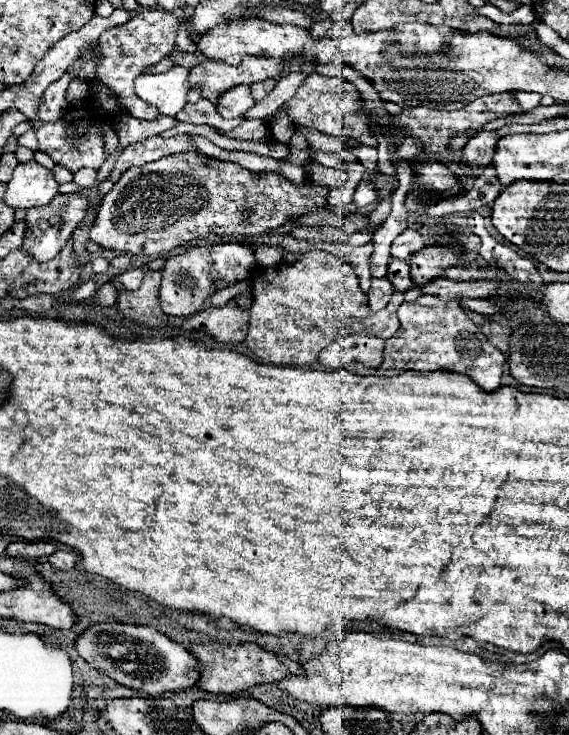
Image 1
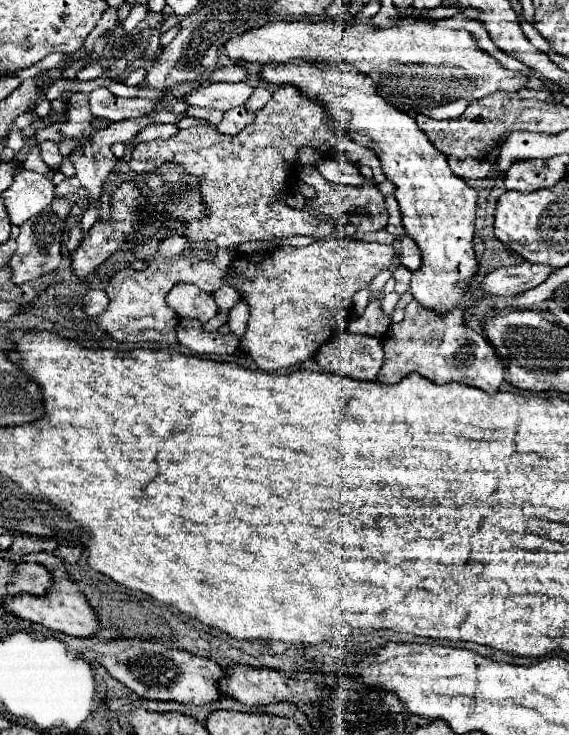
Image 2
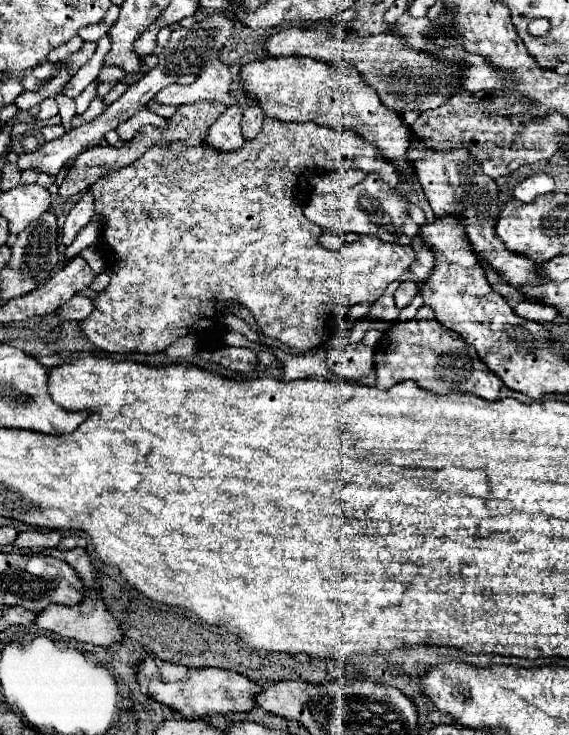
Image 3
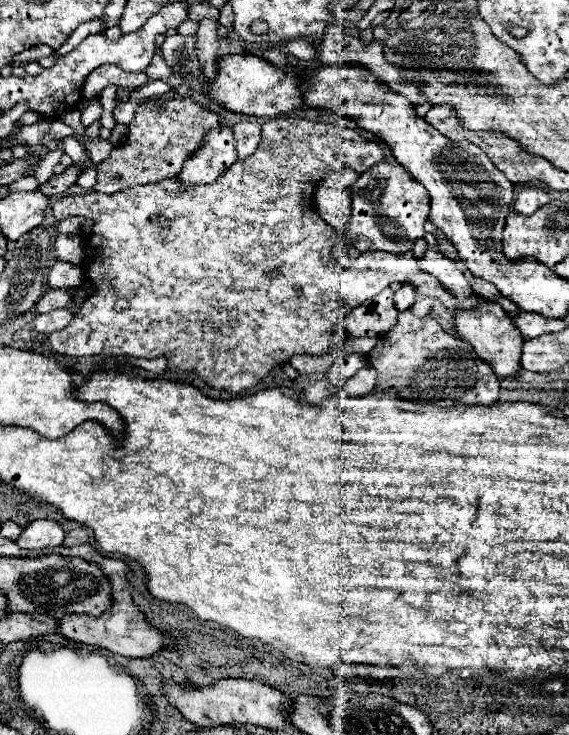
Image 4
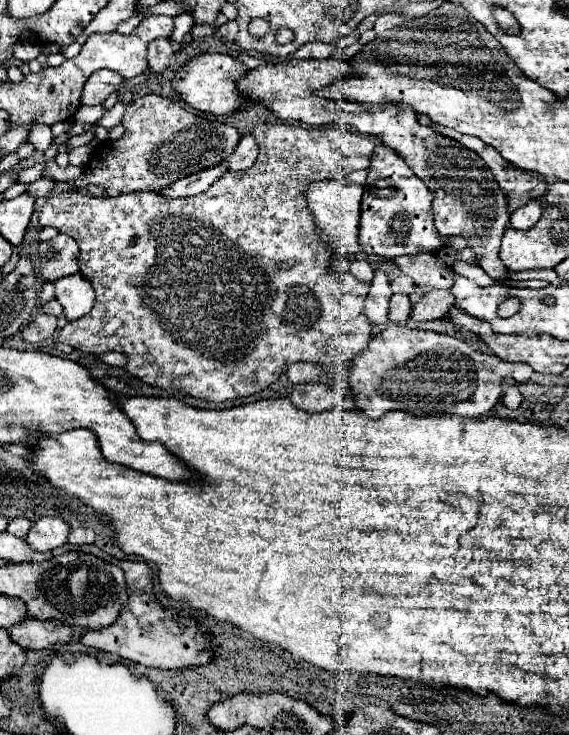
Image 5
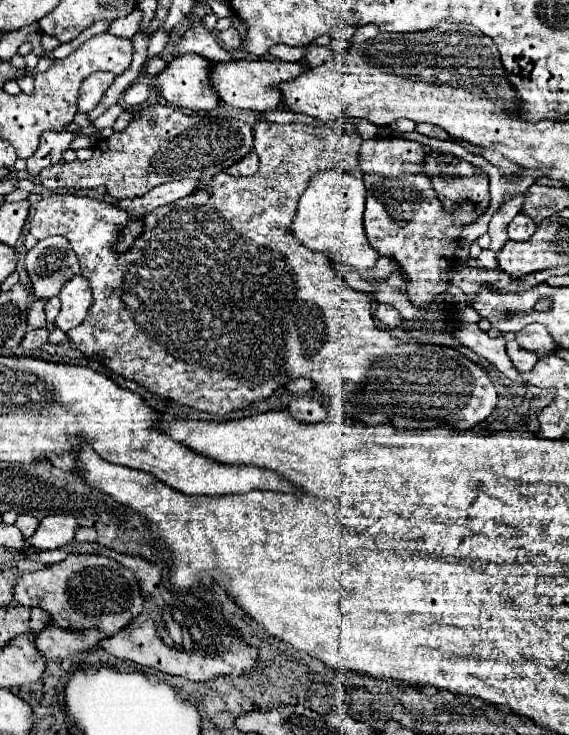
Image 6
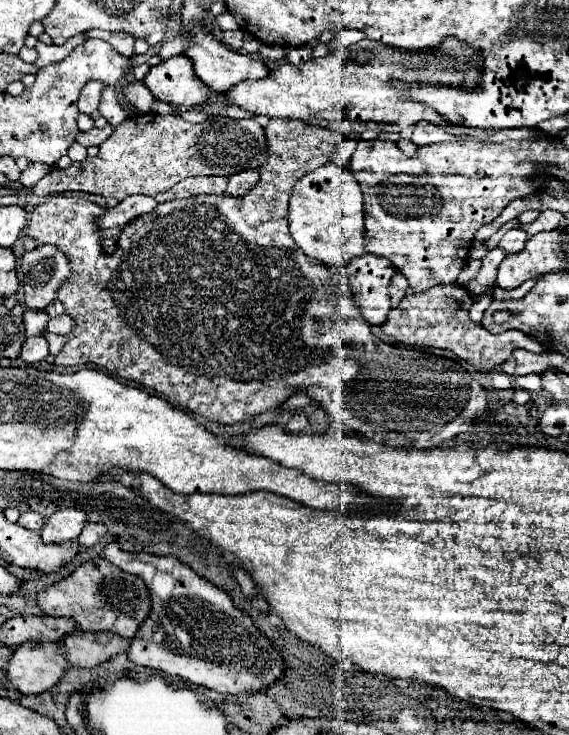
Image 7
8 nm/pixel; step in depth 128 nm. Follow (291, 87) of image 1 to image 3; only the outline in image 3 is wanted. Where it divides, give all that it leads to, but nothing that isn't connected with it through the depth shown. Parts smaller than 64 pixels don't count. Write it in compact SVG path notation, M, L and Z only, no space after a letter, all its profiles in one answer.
M230 106L210 128L202 144L208 148L216 148L220 152L234 152L244 144L242 132L240 132L240 106Z

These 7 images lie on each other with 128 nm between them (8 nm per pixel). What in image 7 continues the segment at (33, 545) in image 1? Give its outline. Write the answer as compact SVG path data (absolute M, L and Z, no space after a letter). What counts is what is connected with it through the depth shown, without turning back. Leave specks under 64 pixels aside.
M60 508L44 524L40 536L44 542L60 544L64 540L76 540L86 524L86 512L80 508Z

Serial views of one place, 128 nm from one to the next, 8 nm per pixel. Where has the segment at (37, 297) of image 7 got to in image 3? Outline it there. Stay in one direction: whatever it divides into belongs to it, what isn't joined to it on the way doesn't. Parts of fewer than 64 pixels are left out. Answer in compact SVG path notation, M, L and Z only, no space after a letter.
M84 192L82 200L70 210L68 220L62 228L62 244L70 246L72 240L76 238L76 234L92 220L94 212L92 212L92 196L88 196L88 192Z

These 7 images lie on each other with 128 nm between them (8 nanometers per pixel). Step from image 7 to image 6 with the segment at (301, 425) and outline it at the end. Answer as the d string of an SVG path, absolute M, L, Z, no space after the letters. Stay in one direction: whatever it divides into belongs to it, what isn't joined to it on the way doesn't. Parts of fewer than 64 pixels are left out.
M310 394L294 396L288 404L288 412L292 414L292 418L304 424L316 424L326 418L326 408L318 400L314 400Z

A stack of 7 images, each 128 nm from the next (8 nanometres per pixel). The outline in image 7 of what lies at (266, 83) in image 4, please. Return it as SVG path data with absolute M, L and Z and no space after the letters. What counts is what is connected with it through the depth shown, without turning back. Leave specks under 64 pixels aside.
M184 54L152 66L144 84L158 100L172 106L196 106L212 96L210 88L198 80L192 62Z

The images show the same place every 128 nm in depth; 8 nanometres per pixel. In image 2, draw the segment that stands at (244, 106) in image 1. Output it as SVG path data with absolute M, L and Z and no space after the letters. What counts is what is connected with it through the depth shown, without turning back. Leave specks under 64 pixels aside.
M212 82L208 86L200 86L196 90L180 92L174 96L176 100L184 100L190 106L204 106L204 108L216 108L216 110L230 110L234 106L242 106L248 96L252 94L252 88L246 82Z

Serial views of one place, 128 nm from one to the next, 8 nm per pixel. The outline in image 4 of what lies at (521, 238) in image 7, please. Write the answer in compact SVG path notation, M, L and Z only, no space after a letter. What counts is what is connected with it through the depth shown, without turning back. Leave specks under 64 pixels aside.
M524 188L524 190L520 190L520 194L514 202L514 210L518 214L532 216L540 206L548 204L550 200L552 200L552 196L548 196L548 192L532 192L532 188Z

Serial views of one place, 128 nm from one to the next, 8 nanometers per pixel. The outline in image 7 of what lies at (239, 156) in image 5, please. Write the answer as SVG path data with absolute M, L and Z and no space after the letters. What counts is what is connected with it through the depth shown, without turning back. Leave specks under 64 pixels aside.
M244 170L244 172L232 174L232 178L228 178L228 190L226 190L226 194L240 198L250 188L254 188L254 184L258 184L258 180L260 180L258 170Z

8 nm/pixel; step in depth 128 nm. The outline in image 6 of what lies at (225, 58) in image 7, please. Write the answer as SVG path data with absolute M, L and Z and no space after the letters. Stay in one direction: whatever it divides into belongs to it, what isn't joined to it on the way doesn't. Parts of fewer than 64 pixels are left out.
M228 60L228 62L210 62L210 82L216 94L234 108L246 110L282 110L280 92L272 86L296 78L300 72L308 68L300 62L282 62L282 60Z

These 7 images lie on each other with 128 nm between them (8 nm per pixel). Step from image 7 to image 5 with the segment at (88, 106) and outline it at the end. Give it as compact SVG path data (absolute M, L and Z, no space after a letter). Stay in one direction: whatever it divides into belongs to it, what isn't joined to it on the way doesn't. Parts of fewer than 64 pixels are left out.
M94 72L84 86L82 92L82 104L94 106L94 104L104 104L108 94L116 90L124 82L122 76L116 76L116 72Z

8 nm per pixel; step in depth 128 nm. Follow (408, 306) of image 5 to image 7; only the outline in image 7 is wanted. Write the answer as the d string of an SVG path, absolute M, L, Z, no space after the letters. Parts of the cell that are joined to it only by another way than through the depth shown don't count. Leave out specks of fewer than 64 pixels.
M372 254L352 258L352 262L340 272L348 280L350 294L360 306L362 318L372 326L382 324L392 308L388 286L394 272L396 270L388 264L388 260Z

